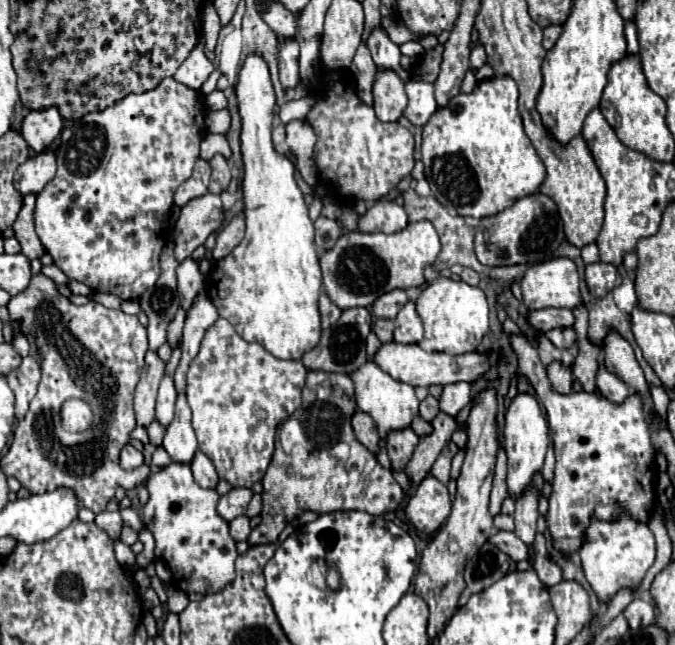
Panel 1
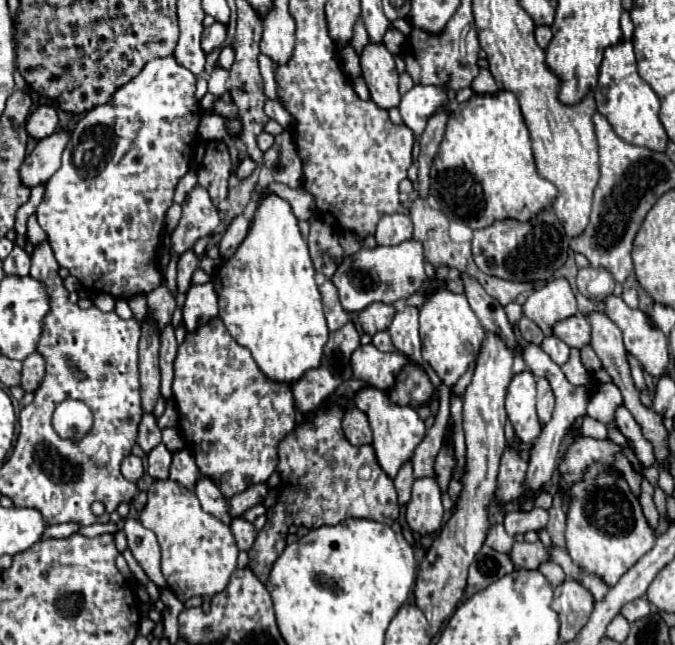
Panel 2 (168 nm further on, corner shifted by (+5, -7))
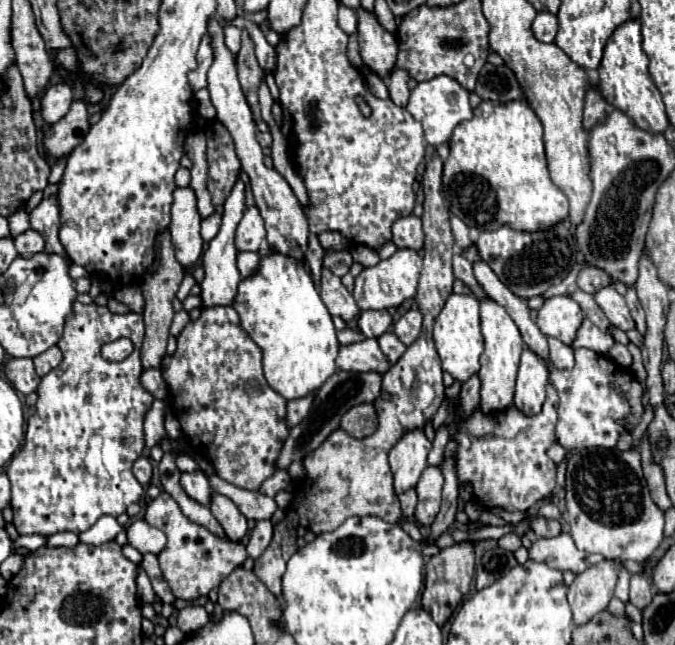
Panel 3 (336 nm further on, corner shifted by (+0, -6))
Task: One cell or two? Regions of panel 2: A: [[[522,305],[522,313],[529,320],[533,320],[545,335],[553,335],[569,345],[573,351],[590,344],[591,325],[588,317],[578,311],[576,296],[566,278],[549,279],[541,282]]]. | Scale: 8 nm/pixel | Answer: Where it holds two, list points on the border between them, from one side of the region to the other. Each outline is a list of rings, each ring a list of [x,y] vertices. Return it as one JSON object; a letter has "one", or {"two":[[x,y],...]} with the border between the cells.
{"A":{"two":[[579,312],[559,319],[550,328],[552,334]]}}

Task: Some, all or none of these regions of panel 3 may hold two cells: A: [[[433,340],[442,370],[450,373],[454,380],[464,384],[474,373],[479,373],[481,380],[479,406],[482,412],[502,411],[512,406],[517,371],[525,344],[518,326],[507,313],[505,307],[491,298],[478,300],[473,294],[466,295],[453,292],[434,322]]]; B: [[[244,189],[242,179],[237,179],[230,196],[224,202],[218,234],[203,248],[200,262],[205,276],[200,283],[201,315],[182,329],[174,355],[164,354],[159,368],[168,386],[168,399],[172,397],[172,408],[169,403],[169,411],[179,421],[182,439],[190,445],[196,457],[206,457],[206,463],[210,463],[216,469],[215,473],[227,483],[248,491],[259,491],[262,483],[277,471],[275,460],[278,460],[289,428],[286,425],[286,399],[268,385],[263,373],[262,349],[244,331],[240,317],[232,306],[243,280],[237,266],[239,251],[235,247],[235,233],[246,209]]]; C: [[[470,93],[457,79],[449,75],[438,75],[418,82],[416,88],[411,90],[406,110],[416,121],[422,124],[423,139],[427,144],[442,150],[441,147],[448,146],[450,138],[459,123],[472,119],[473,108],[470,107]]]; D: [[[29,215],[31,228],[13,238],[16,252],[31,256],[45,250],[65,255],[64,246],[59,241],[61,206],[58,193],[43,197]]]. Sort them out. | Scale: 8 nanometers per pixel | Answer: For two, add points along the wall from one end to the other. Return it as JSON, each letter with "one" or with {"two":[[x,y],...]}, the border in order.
{"A":{"two":[[479,300],[478,322],[483,346],[483,351],[479,356],[479,372]]},"B":{"two":[[231,305],[216,304],[205,306],[202,309]]},"C":"one","D":{"two":[[30,228],[37,230],[44,237],[45,249]]}}

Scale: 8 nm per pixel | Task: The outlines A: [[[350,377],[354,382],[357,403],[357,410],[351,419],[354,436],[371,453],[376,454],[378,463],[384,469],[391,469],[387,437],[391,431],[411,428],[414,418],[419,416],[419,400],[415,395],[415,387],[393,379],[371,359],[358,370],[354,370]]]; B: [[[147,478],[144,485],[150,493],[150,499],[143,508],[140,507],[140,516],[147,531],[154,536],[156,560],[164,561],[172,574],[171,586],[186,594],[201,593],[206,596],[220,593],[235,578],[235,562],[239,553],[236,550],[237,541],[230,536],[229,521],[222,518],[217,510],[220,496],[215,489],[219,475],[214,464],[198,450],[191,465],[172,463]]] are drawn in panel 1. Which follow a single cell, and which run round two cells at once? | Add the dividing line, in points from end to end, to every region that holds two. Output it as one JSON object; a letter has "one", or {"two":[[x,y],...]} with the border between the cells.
{"A":{"two":[[357,410],[365,412],[376,426],[379,437],[376,453]]},"B":{"two":[[190,465],[193,478],[203,488],[212,488],[214,490]]}}

